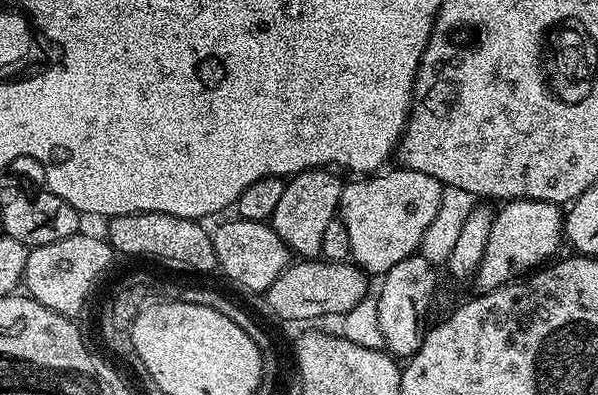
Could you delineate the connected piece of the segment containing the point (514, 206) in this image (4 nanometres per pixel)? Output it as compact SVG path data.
M546 201L504 202L496 210L491 235L487 239L487 251L483 251L483 259L475 274L478 290L500 289L502 285L532 274L554 256L552 253L560 245L563 245L562 206Z

